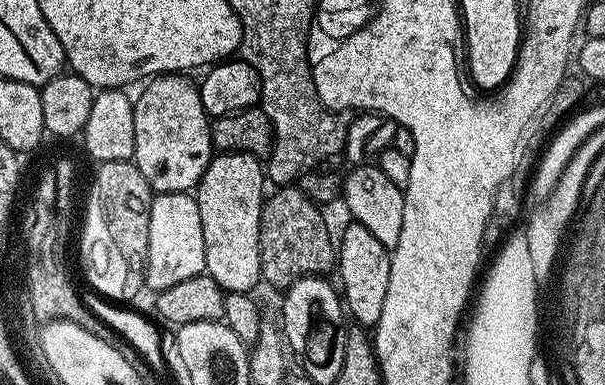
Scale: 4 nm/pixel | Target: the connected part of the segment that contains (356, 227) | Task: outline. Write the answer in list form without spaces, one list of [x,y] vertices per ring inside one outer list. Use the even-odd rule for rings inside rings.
[[[353,220],[347,223],[342,239],[339,237],[336,242],[336,270],[342,273],[340,294],[349,317],[363,328],[373,328],[378,325],[380,312],[384,312],[384,296],[388,296],[391,251],[364,224]]]

